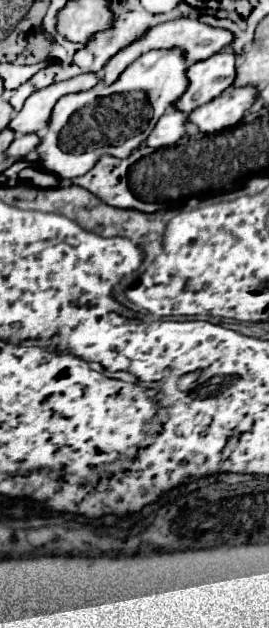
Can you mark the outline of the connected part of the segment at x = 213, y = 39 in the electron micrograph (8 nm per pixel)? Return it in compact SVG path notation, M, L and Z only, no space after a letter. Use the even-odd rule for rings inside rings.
M174 19L174 21L166 21L166 23L160 23L156 27L150 27L142 37L134 39L130 45L126 45L124 49L120 49L114 57L110 57L110 61L104 65L104 77L102 77L102 85L110 85L114 83L114 79L118 79L118 75L134 61L138 59L142 53L146 51L152 51L152 49L180 49L184 59L192 65L196 61L202 61L202 59L208 59L210 55L222 51L228 43L232 41L232 33L226 31L226 29L214 29L210 25L204 25L200 23L198 19Z

